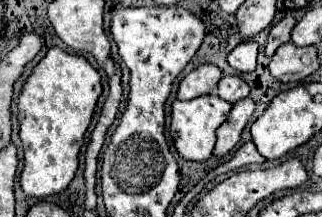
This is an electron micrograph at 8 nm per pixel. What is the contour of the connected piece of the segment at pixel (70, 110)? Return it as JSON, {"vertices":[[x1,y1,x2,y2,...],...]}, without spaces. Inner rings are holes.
{"vertices":[[51,47,33,67,19,93,19,137,25,153,21,189,29,197,47,197,61,193,73,179,79,165,83,135,91,123,97,99,101,95,101,75,79,55]]}

